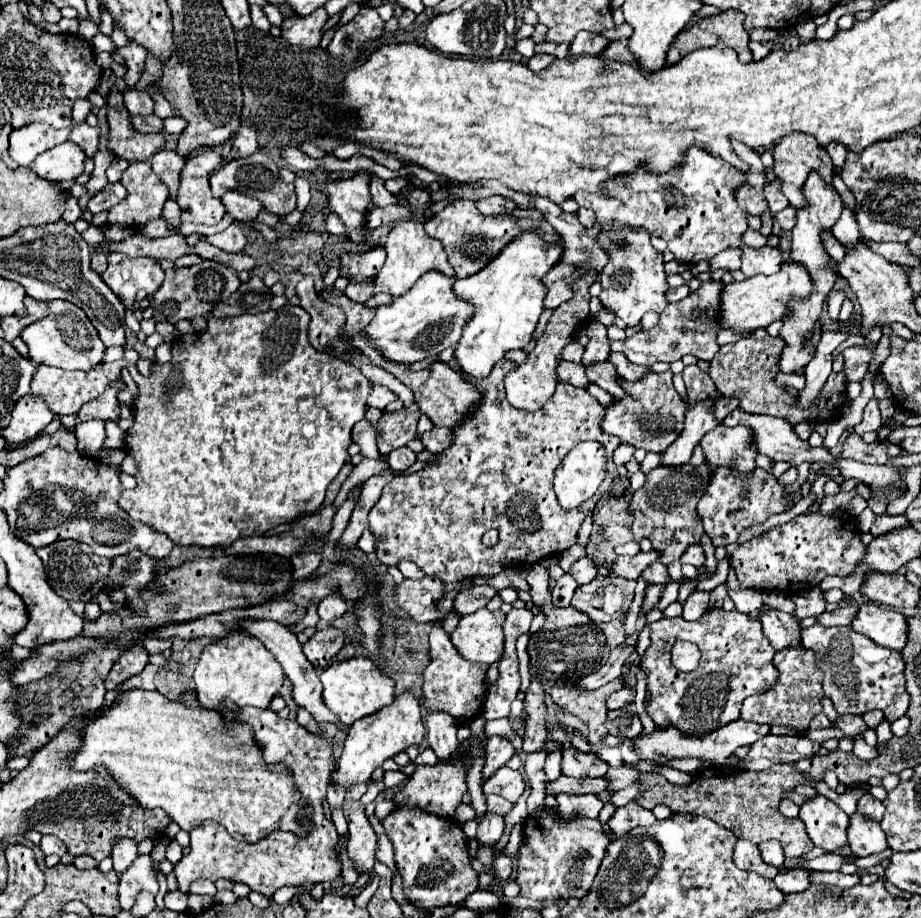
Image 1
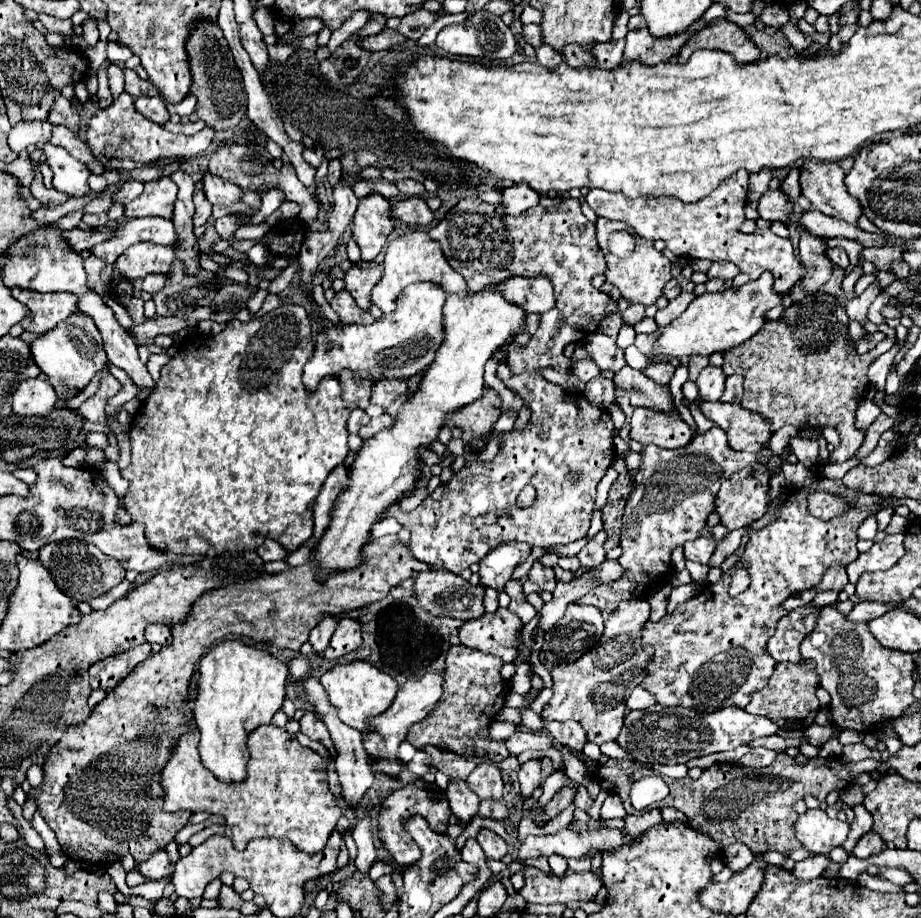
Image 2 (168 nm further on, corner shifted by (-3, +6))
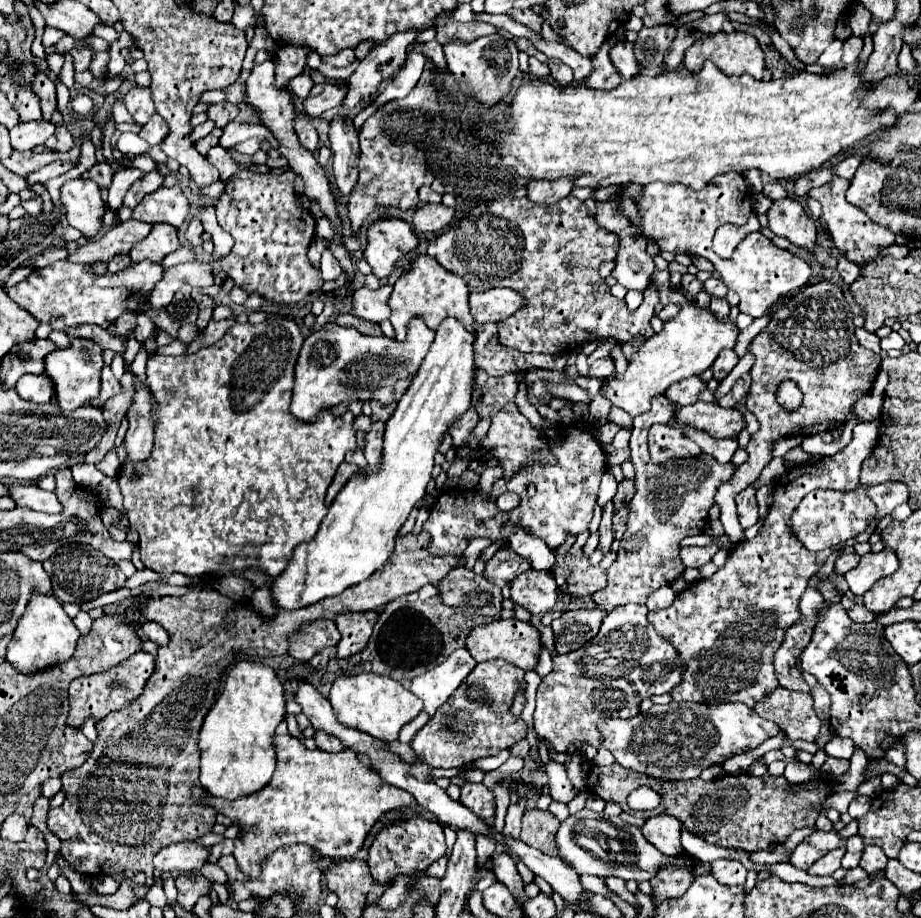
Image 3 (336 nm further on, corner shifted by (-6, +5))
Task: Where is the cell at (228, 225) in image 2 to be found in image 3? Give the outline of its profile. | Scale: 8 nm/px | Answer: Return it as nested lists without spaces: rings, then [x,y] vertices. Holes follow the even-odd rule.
[[[242,169],[226,183],[226,191],[216,201],[216,215],[220,227],[236,241],[220,265],[240,289],[258,293],[270,303],[294,305],[322,287],[320,269],[306,257],[314,239],[316,219],[298,203],[292,171],[274,177]]]

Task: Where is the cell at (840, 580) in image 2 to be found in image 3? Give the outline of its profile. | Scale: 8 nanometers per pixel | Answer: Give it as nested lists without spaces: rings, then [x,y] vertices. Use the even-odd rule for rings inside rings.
[[[842,553],[842,555],[836,559],[836,571],[846,573],[846,571],[850,571],[852,567],[856,567],[858,561],[860,561],[860,555],[856,555],[856,553]]]

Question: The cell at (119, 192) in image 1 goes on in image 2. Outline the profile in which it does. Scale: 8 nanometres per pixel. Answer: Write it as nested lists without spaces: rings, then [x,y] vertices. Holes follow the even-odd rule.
[[[127,182],[127,184],[123,184],[123,186],[113,194],[113,202],[127,204],[127,202],[135,200],[141,192],[143,192],[143,184],[141,184],[141,182]]]

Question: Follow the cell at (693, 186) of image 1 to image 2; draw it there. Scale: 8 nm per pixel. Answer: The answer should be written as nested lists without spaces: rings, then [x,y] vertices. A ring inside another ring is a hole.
[[[742,168],[705,198],[693,204],[685,204],[673,196],[639,196],[635,200],[629,200],[621,194],[597,188],[589,190],[585,200],[597,212],[597,216],[623,220],[647,240],[665,240],[667,248],[675,256],[691,260],[707,258],[711,262],[731,260],[739,266],[741,272],[747,272],[751,280],[759,278],[765,270],[769,270],[775,276],[775,288],[779,292],[787,292],[797,282],[797,276],[801,276],[801,264],[797,264],[791,240],[775,235],[770,228],[757,229],[752,234],[739,232],[739,226],[745,220],[743,208],[747,200],[747,190],[749,174]]]

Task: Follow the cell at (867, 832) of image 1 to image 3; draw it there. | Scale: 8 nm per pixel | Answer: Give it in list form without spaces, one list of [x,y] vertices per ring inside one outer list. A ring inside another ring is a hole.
[[[876,845],[864,847],[860,867],[862,867],[868,875],[876,875],[876,873],[884,871],[884,869],[886,869],[886,863],[888,863],[888,859],[884,857],[884,853],[880,853],[880,849],[876,849]]]

